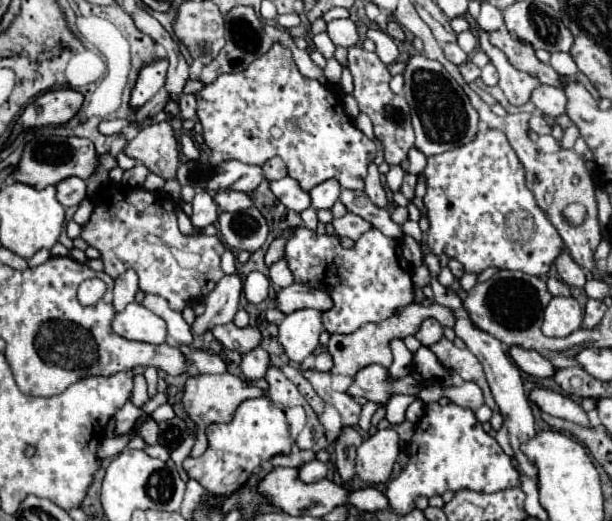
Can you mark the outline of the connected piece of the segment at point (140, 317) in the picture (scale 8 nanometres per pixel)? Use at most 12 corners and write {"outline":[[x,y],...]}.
{"outline":[[136,301],[116,313],[124,339],[160,345],[166,323]]}

